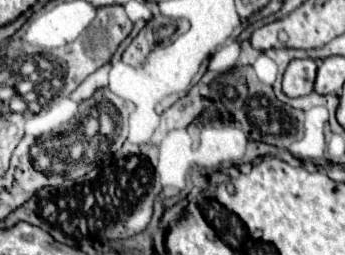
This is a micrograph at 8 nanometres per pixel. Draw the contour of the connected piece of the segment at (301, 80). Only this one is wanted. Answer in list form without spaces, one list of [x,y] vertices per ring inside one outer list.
[[[293,59],[283,75],[283,93],[287,97],[303,97],[313,91],[317,63],[313,59]]]

